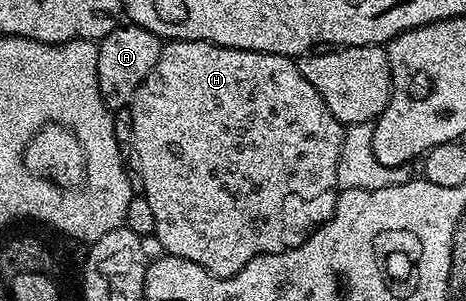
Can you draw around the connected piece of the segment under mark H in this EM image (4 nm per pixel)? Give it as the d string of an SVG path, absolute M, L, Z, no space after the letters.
M173 40L164 43L157 58L157 66L153 66L141 86L137 86L137 94L133 94L129 107L133 118L133 146L143 183L141 195L148 200L149 209L153 210L156 222L154 236L161 238L161 246L166 255L189 258L189 262L197 262L197 266L214 276L235 276L253 258L278 252L284 247L282 206L285 198L290 195L311 197L330 192L336 187L335 175L337 162L341 158L344 125L340 124L337 118L333 118L333 114L329 114L329 106L325 106L321 94L313 90L313 86L301 74L298 63L290 56L226 48L204 40Z

